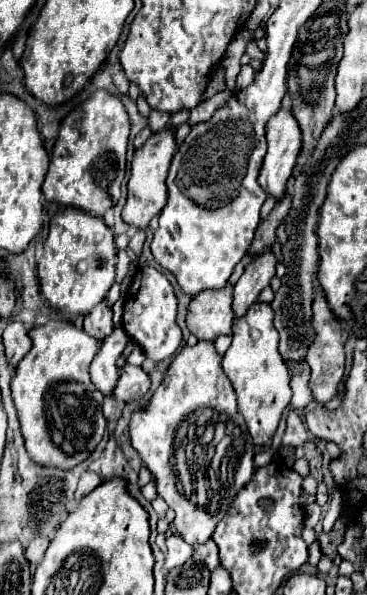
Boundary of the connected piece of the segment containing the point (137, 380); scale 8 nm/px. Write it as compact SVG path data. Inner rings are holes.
M127 363L121 369L121 377L119 377L119 383L115 387L113 397L121 399L125 403L131 403L131 401L141 399L149 391L149 387L151 387L149 375L139 365L129 365Z

